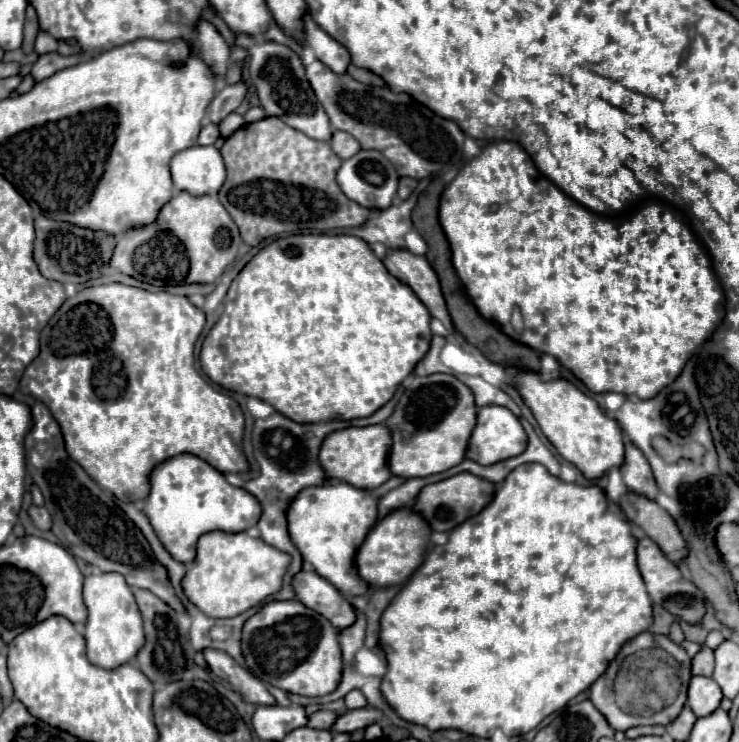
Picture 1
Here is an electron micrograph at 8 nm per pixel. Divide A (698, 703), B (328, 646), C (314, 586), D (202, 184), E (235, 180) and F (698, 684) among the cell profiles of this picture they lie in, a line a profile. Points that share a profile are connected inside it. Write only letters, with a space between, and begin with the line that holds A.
A F
B
C
D
E

